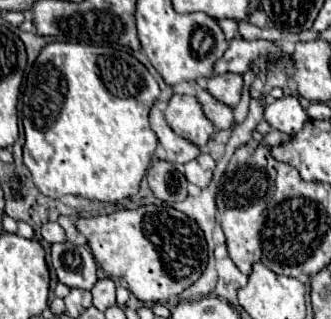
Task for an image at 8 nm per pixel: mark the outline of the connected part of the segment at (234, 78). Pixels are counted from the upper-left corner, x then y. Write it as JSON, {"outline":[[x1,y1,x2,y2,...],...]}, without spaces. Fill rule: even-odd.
{"outline":[[223,73,223,75,213,75,209,77,205,83,205,89,221,103,235,107,241,99,241,91,243,91,243,77,235,75,235,73]]}

